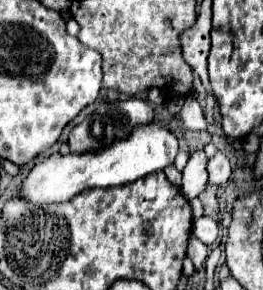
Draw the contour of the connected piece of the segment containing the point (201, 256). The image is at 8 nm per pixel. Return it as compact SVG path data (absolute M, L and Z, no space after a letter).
M192 236L188 243L187 256L192 260L195 266L195 272L198 272L206 258L208 257L208 247L196 237Z

